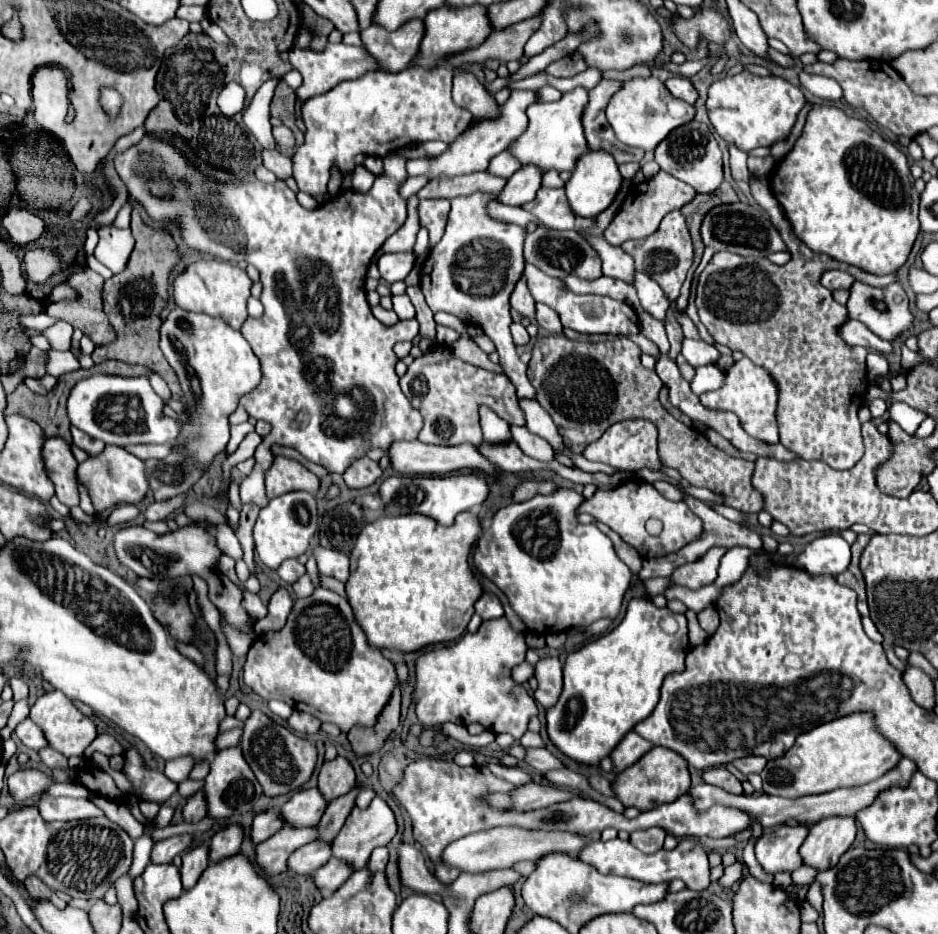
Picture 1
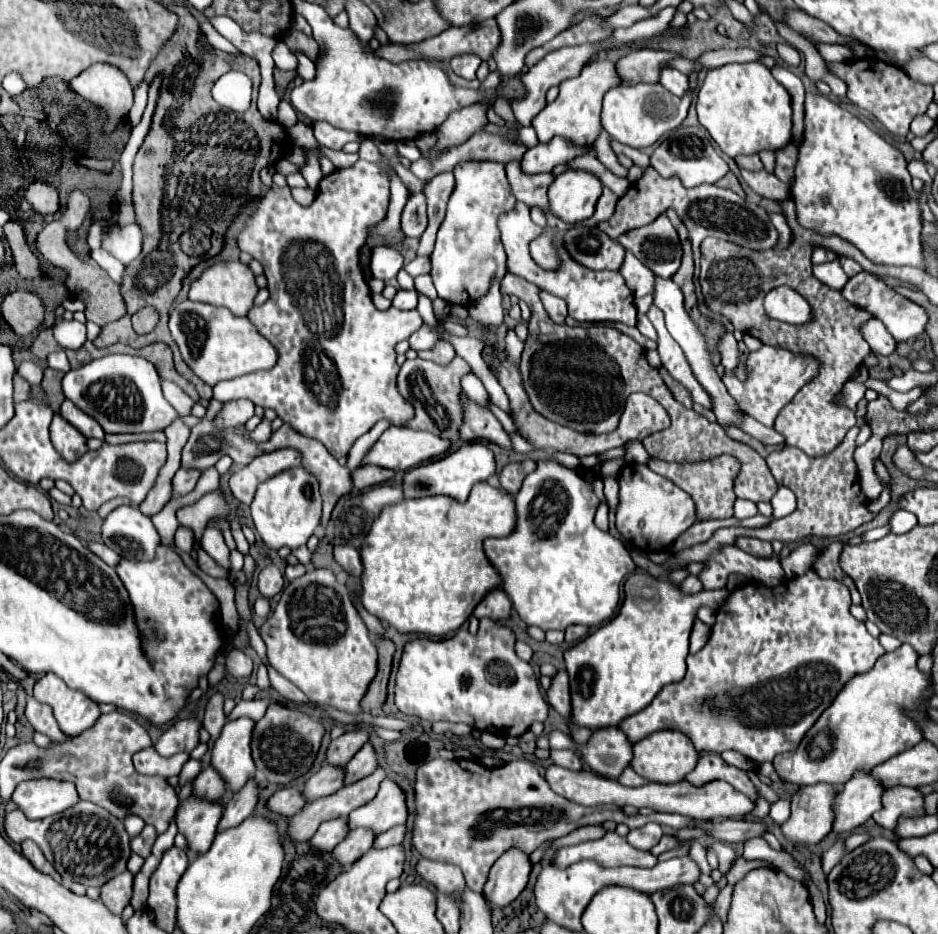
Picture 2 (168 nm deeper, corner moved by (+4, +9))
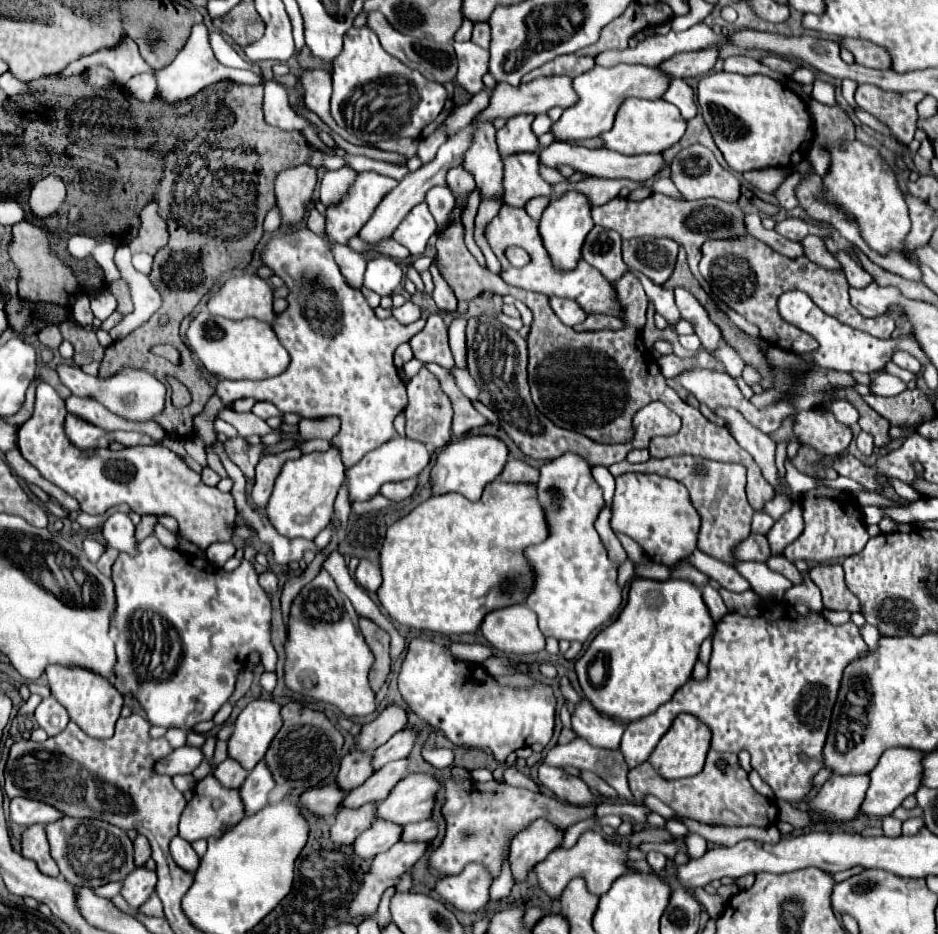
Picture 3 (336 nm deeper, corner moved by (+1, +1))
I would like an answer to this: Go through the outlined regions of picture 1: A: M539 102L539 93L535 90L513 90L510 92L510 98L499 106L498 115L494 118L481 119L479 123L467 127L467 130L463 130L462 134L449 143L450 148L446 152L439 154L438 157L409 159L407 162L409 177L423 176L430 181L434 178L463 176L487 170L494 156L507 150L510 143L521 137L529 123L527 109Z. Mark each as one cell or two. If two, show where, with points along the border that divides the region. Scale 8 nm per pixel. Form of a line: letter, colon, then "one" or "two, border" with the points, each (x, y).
A: one

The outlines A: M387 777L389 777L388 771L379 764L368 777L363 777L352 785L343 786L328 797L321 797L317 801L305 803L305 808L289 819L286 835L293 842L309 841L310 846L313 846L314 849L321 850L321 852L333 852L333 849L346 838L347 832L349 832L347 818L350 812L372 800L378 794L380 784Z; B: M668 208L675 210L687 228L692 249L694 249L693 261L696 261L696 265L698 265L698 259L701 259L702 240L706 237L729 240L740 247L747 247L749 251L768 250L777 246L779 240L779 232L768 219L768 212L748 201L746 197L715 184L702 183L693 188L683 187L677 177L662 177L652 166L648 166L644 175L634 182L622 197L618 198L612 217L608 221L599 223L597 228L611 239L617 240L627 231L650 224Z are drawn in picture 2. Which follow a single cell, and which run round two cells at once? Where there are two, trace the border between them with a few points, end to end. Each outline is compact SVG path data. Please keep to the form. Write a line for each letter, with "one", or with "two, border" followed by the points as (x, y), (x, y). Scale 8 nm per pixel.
A: two, border (346, 818), (325, 820), (313, 832), (309, 840)
B: one

